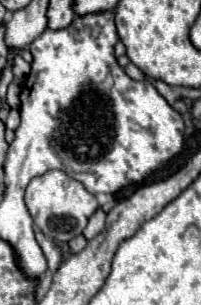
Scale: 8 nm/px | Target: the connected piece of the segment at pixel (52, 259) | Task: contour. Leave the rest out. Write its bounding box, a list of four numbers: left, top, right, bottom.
[36,230,64,272]

